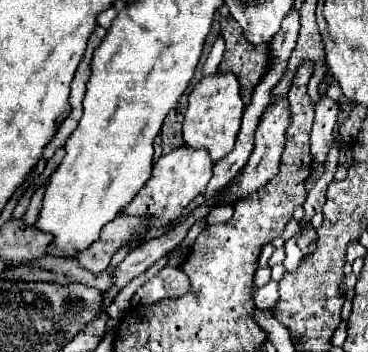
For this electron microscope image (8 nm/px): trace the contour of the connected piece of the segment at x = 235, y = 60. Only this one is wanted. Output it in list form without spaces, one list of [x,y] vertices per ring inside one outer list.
[[[232,18],[220,20],[220,36],[226,42],[224,58],[218,66],[218,72],[232,72],[236,74],[240,82],[240,94],[244,100],[244,106],[250,104],[254,86],[260,82],[260,78],[268,72],[270,60],[268,60],[268,44],[266,46],[252,46],[242,30],[240,24]]]

